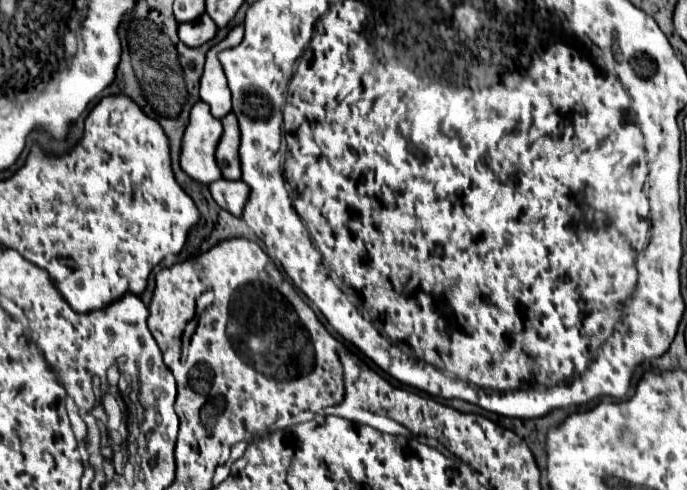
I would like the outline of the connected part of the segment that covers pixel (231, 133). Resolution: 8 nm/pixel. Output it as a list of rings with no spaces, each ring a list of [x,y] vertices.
[[[232,112],[228,116],[222,118],[222,138],[218,142],[216,148],[216,160],[222,168],[222,176],[226,180],[240,180],[242,178],[242,168],[240,168],[240,160],[238,160],[238,144],[240,144],[240,128],[238,128],[238,120],[232,116]]]

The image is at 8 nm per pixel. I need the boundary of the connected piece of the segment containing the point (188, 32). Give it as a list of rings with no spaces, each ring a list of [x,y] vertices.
[[[202,14],[194,22],[180,24],[178,34],[180,34],[180,40],[186,46],[192,46],[194,48],[194,46],[202,46],[204,42],[212,40],[216,36],[216,30],[218,30],[218,26],[214,24],[214,20],[210,20],[208,14]]]

